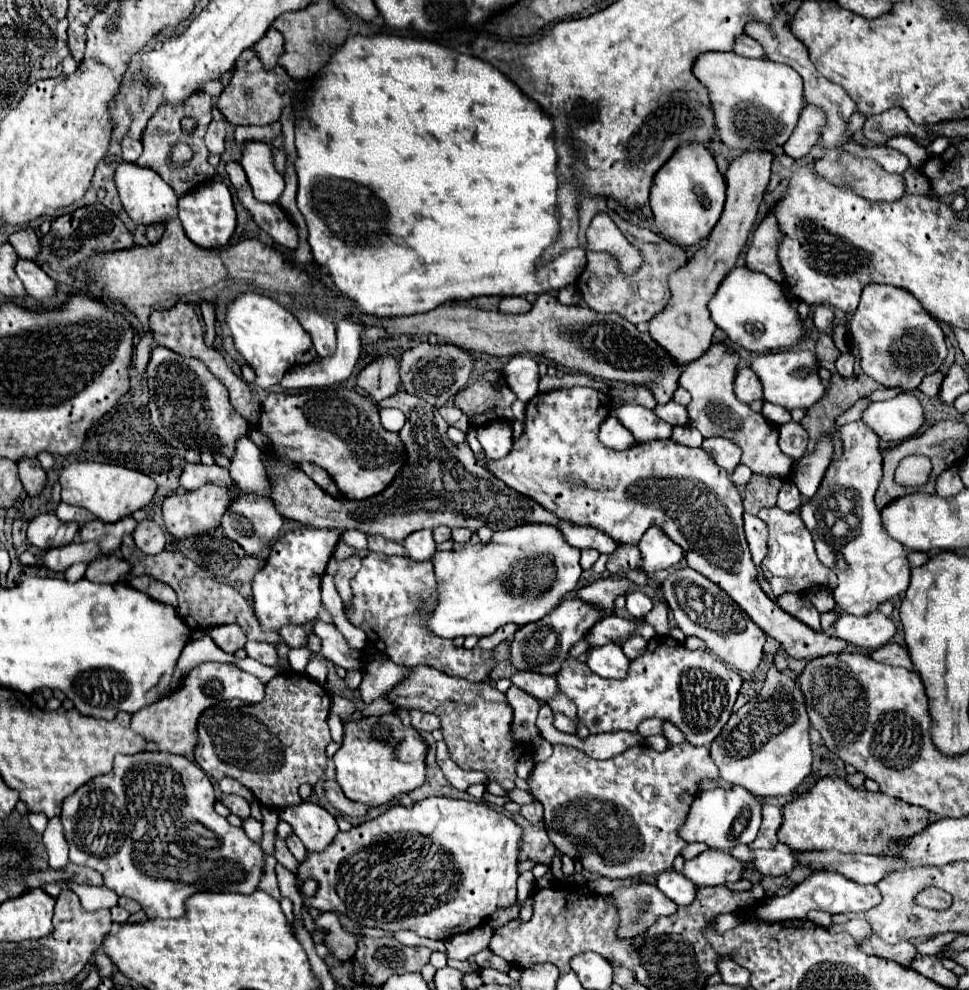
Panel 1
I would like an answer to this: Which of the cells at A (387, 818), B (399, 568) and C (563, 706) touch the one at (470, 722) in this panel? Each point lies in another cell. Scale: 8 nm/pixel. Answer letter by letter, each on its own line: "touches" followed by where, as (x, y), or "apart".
A: apart
B: touches (448, 675)
C: apart

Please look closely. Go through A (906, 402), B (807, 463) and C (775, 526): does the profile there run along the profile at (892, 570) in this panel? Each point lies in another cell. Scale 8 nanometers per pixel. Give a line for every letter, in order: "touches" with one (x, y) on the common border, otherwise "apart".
A: touches (870, 427)
B: touches (820, 482)
C: touches (816, 552)

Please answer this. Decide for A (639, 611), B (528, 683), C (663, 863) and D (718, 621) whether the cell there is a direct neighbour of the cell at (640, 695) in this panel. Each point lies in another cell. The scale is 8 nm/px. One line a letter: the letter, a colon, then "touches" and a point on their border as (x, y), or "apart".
A: apart
B: touches (556, 681)
C: touches (696, 745)
D: touches (722, 659)

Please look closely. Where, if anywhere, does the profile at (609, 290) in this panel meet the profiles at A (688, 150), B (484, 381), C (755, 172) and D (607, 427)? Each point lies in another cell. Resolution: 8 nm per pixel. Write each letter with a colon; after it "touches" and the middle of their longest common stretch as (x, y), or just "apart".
A: touches (671, 240)
B: apart
C: touches (668, 289)
D: apart

